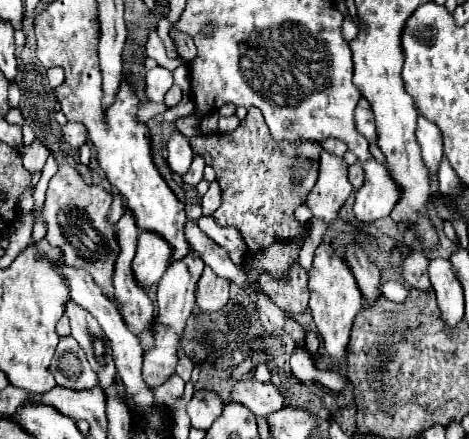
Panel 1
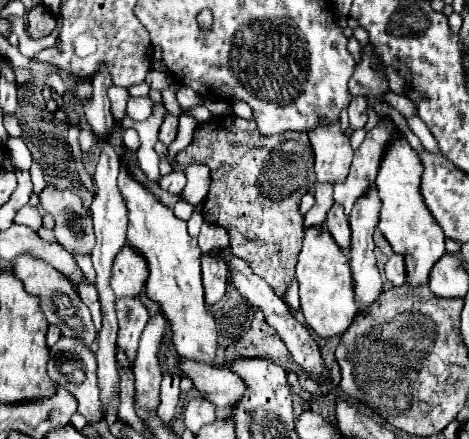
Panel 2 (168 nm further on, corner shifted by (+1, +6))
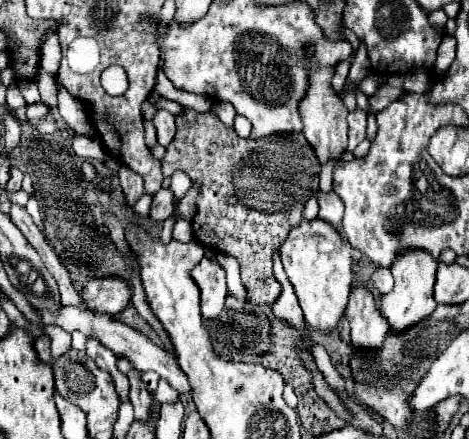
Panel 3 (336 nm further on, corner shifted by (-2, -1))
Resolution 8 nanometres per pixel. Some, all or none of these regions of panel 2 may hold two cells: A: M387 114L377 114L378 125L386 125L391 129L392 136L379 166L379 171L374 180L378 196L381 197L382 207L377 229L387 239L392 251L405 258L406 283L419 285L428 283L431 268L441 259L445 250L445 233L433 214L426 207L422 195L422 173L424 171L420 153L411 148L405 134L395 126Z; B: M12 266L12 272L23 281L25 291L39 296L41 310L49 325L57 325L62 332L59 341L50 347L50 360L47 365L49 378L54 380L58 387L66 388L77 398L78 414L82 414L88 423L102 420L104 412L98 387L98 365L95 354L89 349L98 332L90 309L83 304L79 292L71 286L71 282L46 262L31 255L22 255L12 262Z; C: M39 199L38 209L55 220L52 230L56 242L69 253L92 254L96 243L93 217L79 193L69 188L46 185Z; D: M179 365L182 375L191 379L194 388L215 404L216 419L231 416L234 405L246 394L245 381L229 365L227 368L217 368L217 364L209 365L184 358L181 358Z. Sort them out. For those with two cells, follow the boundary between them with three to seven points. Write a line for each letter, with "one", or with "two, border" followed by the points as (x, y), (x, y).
A: one
B: two, border (62, 335), (79, 337), (89, 347)
C: one
D: one

